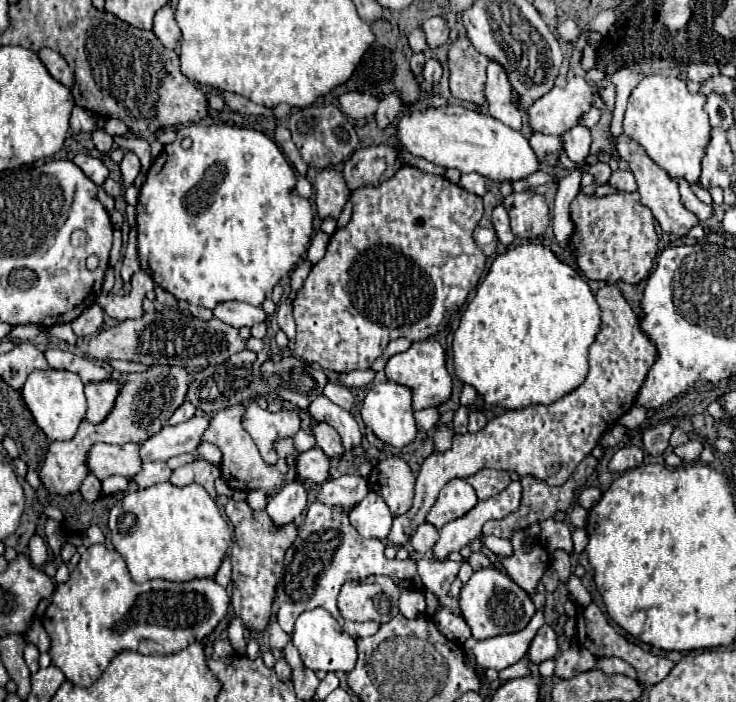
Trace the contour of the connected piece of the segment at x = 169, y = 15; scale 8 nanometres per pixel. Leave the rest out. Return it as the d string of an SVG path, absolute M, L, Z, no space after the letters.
M163 6L157 14L155 14L155 26L153 26L155 36L161 40L161 44L165 48L177 48L179 40L181 40L181 30L175 22L175 12L171 10L171 6Z

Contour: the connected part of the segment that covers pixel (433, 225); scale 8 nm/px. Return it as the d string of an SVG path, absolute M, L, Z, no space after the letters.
M403 166L379 186L353 190L351 202L353 218L349 226L331 236L323 260L311 268L293 302L297 324L293 356L337 374L371 368L389 340L403 336L417 342L443 330L451 314L463 306L469 292L477 286L487 262L473 240L473 230L483 216L481 198L443 176Z

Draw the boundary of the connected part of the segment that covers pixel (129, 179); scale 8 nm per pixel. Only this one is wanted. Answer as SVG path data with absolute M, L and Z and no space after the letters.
M125 152L119 166L121 166L121 174L123 174L123 184L125 184L125 188L129 188L141 170L139 158L133 152Z

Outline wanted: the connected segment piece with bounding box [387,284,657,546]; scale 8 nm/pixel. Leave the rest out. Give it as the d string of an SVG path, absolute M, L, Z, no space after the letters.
M605 284L603 288L599 288L595 298L597 298L597 304L601 308L601 330L597 332L595 342L589 346L589 376L585 378L585 382L577 390L569 392L567 396L559 398L557 402L553 402L549 406L539 404L539 406L527 406L523 410L509 410L503 416L497 416L491 422L487 422L485 428L479 430L477 434L471 434L471 432L455 434L449 450L431 452L421 462L421 470L417 474L417 484L415 484L413 506L407 514L397 516L393 520L393 528L391 528L389 538L387 538L389 542L393 542L395 546L403 546L405 542L409 542L413 530L425 522L425 516L433 508L439 490L449 480L469 478L483 468L509 470L509 472L517 472L519 476L531 474L539 480L545 480L549 486L561 486L573 474L573 470L579 466L579 462L599 444L599 438L609 430L609 426L613 426L615 420L619 420L633 406L637 392L641 388L641 384L645 382L645 376L657 358L657 348L637 328L637 314L631 310L631 306L627 304L627 300L623 298L623 294L619 292L617 286Z

